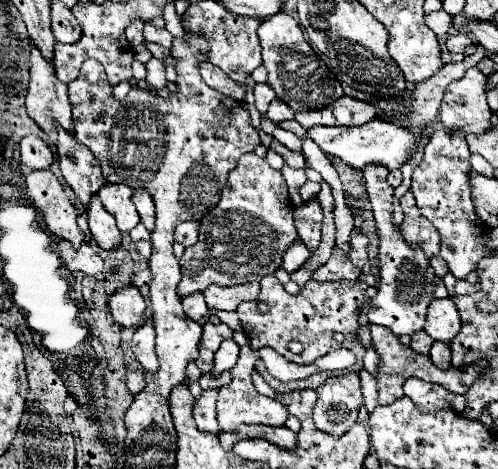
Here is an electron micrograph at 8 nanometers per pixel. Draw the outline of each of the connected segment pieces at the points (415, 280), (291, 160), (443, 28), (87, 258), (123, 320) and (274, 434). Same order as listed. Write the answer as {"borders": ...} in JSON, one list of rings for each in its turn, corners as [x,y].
{"borders":[[[[366,166],[364,170],[364,180],[366,180],[366,192],[372,204],[372,212],[376,218],[376,232],[378,232],[378,262],[380,262],[380,286],[378,294],[370,300],[370,312],[368,312],[368,322],[370,324],[380,324],[390,328],[396,336],[404,334],[414,334],[424,328],[428,304],[434,298],[434,268],[430,266],[428,258],[424,256],[422,248],[410,246],[404,236],[400,226],[394,224],[392,220],[392,194],[394,190],[386,184],[388,170],[384,166]]],[[[276,138],[272,140],[272,148],[278,152],[278,154],[282,154],[282,158],[286,160],[286,164],[290,164],[292,168],[306,168],[306,160],[304,160],[304,154],[300,154],[300,152],[292,152],[292,150],[288,150],[284,144],[280,144]]],[[[444,10],[432,12],[426,16],[426,24],[428,24],[428,28],[432,28],[432,32],[438,38],[444,38],[450,32],[450,14]]],[[[60,240],[58,254],[70,272],[84,272],[86,276],[94,276],[102,272],[102,266],[104,266],[102,258],[92,250],[88,242],[82,242],[80,248],[72,248],[72,244],[68,244],[66,240]]],[[[130,286],[126,290],[118,290],[108,300],[108,306],[110,306],[114,320],[120,322],[122,326],[134,326],[136,328],[140,324],[146,324],[146,318],[144,318],[146,302],[136,286]]],[[[240,426],[238,428],[240,438],[264,438],[280,448],[296,448],[296,434],[288,430],[286,426],[274,428],[274,426]]]]}

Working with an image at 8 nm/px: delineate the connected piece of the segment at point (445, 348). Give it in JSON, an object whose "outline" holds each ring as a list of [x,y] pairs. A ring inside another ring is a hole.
{"outline":[[[434,342],[432,350],[430,350],[430,358],[434,364],[438,364],[440,368],[448,368],[450,364],[450,344],[440,344]]]}

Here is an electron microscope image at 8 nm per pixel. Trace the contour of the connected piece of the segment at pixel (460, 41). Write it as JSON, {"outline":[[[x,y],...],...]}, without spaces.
{"outline":[[[456,34],[456,36],[450,36],[444,44],[446,44],[448,52],[464,52],[466,46],[474,44],[474,40],[472,40],[472,36],[468,36],[468,34]]]}

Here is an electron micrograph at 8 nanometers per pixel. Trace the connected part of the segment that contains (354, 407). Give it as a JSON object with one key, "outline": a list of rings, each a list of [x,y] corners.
{"outline":[[[348,372],[328,378],[316,388],[318,402],[314,406],[314,424],[318,430],[332,436],[346,434],[356,422],[358,410],[364,404],[360,392],[360,372]]]}

